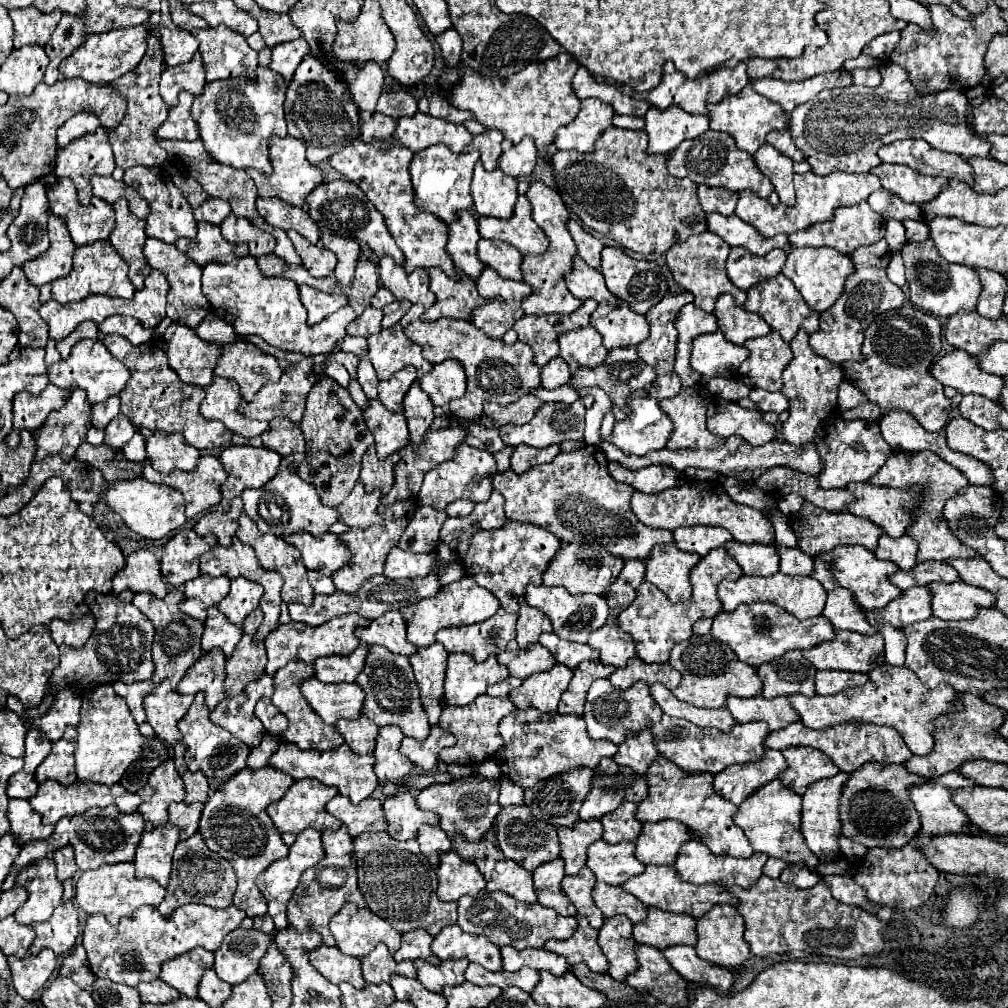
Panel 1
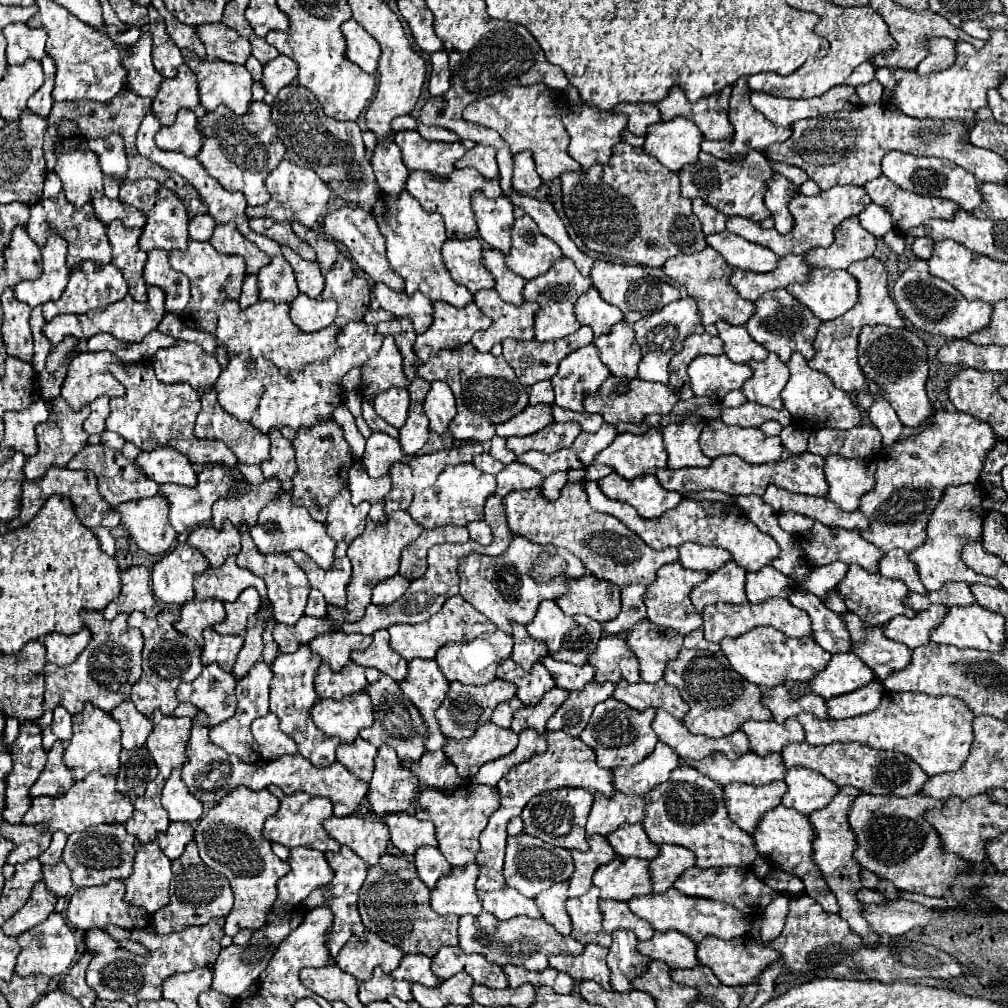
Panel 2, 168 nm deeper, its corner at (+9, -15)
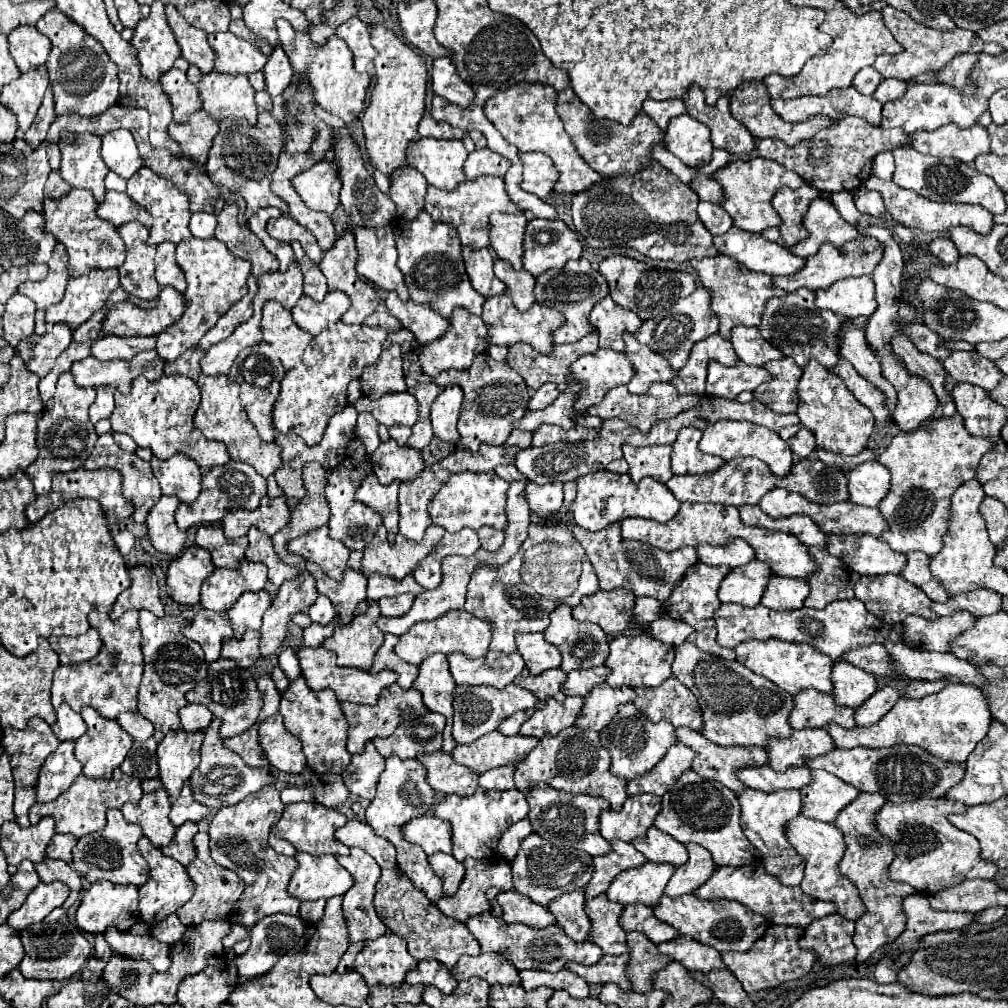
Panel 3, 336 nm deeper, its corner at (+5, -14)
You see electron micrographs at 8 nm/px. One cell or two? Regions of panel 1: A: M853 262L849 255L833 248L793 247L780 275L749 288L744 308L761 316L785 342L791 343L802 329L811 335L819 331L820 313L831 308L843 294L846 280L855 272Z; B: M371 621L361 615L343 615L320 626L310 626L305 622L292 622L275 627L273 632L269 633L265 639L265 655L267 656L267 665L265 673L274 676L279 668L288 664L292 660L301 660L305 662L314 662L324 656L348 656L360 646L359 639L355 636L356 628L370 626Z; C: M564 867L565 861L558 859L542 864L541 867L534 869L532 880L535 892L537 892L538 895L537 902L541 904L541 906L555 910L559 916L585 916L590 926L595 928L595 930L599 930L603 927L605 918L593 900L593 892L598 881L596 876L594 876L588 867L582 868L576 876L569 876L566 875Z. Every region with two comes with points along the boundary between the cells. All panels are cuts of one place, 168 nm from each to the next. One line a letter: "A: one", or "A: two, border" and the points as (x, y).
A: two, border (781, 273), (802, 295), (802, 299), (819, 313)
B: one
C: two, border (566, 875), (561, 881), (562, 890), (576, 909), (577, 914)

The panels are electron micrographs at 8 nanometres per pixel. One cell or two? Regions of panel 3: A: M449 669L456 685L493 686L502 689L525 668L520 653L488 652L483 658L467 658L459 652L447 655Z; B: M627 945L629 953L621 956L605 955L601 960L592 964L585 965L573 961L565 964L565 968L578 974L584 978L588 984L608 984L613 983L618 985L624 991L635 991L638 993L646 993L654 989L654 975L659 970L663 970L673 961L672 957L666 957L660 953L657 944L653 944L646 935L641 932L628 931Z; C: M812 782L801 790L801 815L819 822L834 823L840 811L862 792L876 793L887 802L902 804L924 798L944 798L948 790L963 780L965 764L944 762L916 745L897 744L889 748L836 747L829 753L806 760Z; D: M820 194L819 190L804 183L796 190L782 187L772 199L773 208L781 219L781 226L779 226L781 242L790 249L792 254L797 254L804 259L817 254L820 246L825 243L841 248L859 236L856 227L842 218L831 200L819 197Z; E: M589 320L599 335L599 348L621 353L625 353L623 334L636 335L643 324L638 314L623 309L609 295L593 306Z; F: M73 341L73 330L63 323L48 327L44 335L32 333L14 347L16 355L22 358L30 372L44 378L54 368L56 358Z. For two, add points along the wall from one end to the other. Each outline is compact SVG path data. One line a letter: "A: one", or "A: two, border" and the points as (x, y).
A: one
B: two, border (629, 953), (630, 959), (626, 968), (626, 974), (633, 990)
C: two, border (811, 769), (825, 769), (841, 780), (853, 785), (861, 792)
D: two, border (818, 197), (809, 204), (803, 215), (802, 224), (807, 231), (807, 238), (788, 248)
E: one
F: one

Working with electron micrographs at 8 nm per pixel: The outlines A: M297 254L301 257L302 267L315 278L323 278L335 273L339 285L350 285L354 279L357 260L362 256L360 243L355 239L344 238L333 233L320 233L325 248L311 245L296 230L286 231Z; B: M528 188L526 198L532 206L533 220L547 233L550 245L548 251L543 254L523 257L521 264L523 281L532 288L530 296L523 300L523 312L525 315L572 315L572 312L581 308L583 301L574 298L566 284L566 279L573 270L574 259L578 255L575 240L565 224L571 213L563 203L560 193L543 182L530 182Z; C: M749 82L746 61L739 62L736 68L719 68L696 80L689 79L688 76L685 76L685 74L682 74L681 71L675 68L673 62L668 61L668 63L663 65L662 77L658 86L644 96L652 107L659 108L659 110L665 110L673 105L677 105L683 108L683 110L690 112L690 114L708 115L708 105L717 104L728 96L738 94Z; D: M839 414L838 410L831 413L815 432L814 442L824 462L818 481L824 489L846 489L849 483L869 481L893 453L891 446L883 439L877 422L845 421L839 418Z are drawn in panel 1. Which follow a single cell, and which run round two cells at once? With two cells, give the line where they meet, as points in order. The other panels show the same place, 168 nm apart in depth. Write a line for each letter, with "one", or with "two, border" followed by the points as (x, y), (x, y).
A: two, border (325, 248), (336, 258), (334, 272)
B: one
C: one
D: one

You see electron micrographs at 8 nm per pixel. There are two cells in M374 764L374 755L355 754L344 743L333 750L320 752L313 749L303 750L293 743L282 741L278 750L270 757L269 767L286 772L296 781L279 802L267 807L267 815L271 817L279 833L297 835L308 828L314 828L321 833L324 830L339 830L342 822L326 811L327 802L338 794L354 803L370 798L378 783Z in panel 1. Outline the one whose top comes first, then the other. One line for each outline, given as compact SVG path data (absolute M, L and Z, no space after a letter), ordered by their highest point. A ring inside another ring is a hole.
M282 741L278 750L270 757L269 767L286 772L296 781L310 778L333 786L337 788L338 794L349 798L351 802L359 803L365 798L370 798L372 792L377 788L378 779L375 775L374 764L374 755L355 754L344 743L333 750L320 752L320 750L313 749L303 750L293 743Z
M304 778L295 781L288 793L279 802L267 807L267 815L271 817L279 833L299 834L302 830L314 828L323 833L324 830L336 831L342 826L341 820L326 811L326 805L334 796L338 796L337 788L322 784L318 780Z

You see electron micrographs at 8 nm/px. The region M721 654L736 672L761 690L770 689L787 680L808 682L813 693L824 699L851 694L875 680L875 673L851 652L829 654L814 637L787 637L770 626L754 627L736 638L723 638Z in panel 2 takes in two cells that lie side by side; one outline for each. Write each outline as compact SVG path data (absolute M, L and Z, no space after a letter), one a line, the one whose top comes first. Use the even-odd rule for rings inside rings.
M770 626L754 627L736 638L723 638L721 654L736 672L761 690L770 689L787 680L807 682L826 667L832 654L822 649L814 637L787 637Z
M851 652L832 654L823 670L813 675L808 684L813 693L824 699L851 694L875 680L875 673Z

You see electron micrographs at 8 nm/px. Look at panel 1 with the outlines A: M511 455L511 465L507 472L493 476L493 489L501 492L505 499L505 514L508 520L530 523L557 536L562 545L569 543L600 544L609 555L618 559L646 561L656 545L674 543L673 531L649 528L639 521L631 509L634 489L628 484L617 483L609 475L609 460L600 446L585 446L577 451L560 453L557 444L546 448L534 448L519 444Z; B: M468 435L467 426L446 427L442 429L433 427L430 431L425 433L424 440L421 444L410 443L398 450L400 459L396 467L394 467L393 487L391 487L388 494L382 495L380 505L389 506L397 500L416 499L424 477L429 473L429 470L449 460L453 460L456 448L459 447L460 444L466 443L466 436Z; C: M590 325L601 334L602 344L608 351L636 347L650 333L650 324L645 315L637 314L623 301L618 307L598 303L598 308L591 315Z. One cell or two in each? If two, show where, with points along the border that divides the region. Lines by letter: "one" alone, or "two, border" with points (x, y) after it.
A: two, border (560, 453), (546, 463), (529, 467), (521, 474), (517, 474), (509, 469)
B: one
C: one

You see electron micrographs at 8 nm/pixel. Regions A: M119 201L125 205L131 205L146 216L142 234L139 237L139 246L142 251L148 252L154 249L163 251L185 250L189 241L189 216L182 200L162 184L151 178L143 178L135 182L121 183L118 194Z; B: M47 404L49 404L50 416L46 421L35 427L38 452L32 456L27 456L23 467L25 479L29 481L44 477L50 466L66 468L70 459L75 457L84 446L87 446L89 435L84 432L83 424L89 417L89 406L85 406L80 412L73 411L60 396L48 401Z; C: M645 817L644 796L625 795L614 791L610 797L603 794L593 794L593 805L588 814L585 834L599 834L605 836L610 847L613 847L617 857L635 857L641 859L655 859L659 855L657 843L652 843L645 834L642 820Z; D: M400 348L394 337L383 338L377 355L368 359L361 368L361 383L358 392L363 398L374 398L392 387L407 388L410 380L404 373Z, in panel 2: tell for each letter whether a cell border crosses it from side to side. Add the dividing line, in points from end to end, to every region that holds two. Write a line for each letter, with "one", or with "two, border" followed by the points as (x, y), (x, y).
A: one
B: one
C: two, border (641, 822), (618, 826), (605, 836)
D: one

